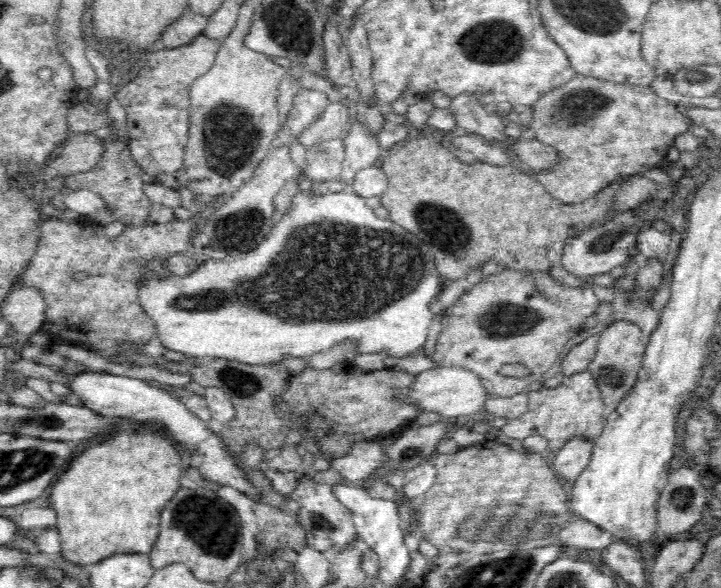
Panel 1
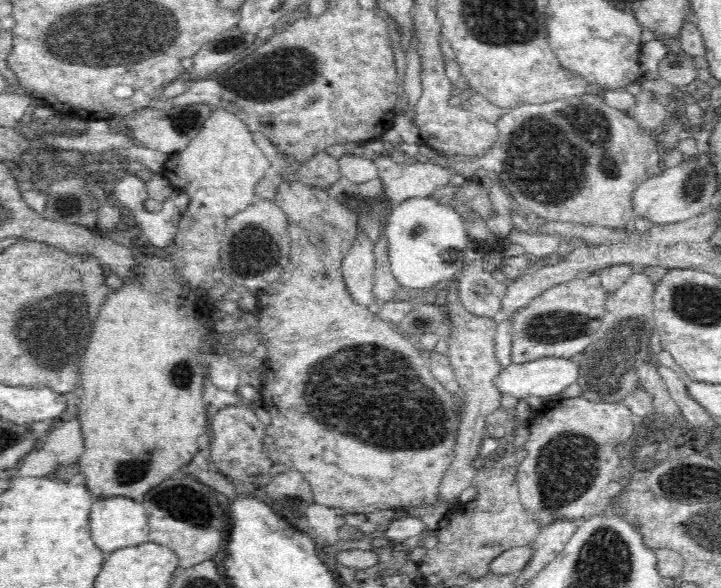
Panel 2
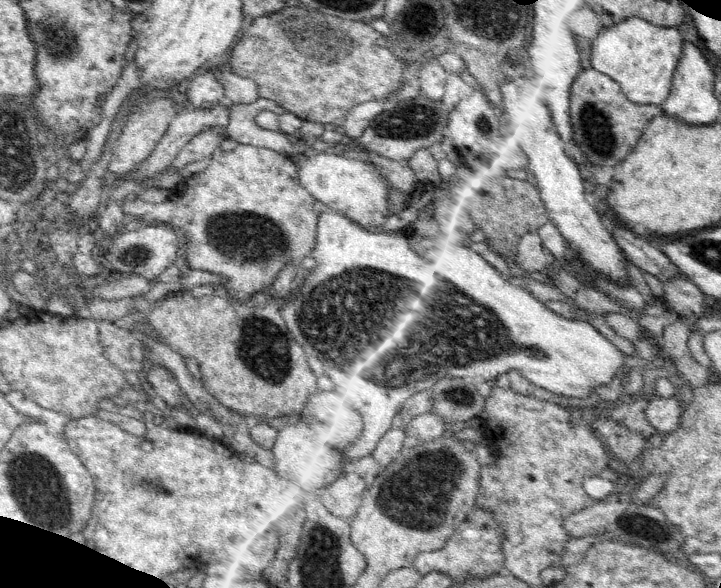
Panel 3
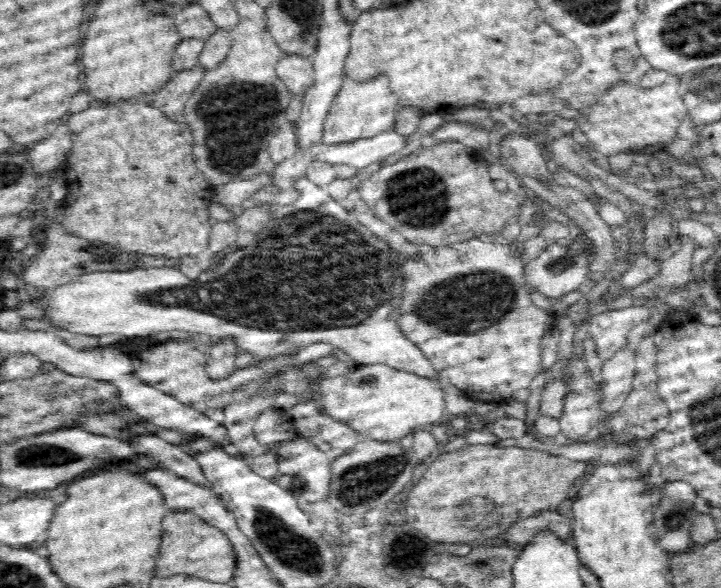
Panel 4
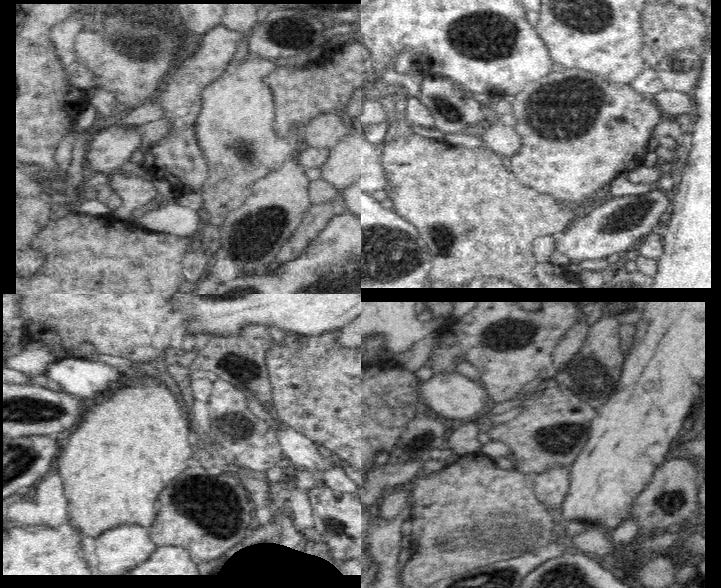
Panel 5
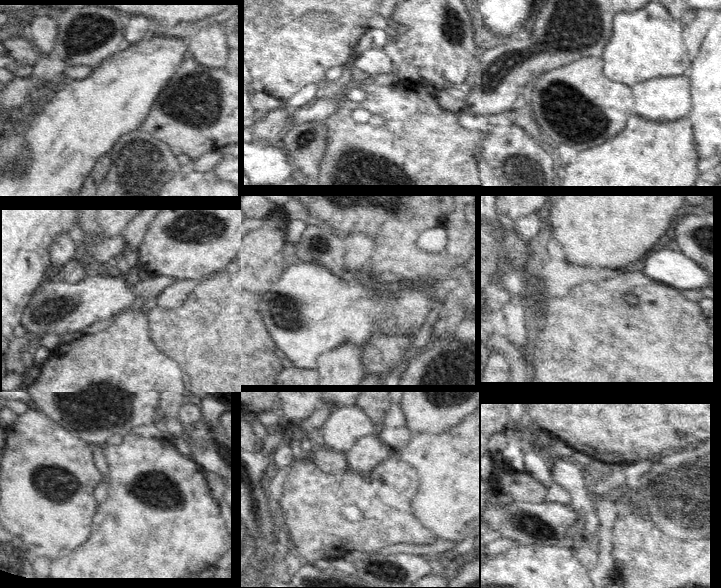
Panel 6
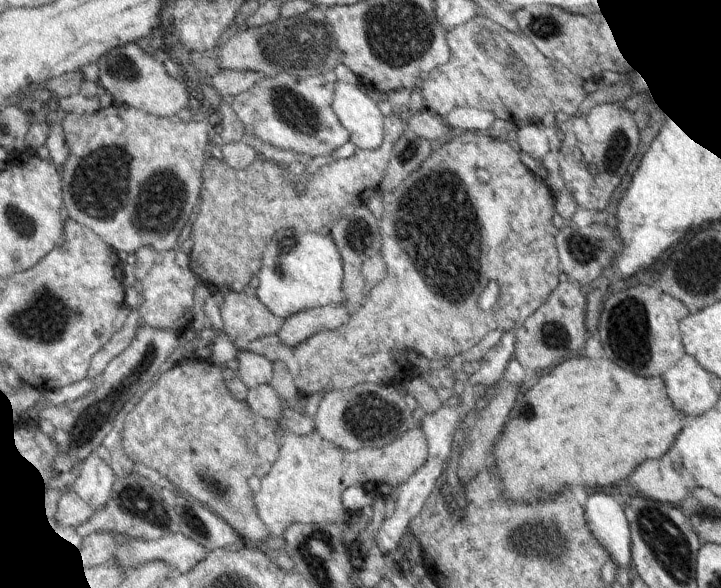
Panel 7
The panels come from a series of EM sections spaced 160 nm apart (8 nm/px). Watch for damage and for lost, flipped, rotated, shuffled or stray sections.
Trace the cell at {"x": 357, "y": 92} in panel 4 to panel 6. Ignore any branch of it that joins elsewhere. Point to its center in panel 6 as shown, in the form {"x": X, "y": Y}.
{"x": 339, "y": 372}

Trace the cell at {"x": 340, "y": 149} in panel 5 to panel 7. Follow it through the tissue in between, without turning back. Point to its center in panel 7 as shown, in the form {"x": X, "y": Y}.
{"x": 253, "y": 368}

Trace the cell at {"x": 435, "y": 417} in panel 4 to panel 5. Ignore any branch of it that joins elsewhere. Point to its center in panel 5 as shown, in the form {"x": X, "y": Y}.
{"x": 451, "y": 397}

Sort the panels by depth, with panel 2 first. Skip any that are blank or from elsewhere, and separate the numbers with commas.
2, 7, 6, 5, 1, 3, 4

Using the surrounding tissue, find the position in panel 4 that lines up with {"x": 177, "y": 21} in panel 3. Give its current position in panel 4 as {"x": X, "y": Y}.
{"x": 631, "y": 486}

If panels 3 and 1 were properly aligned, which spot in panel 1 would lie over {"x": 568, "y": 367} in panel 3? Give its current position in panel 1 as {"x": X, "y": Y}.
{"x": 141, "y": 297}

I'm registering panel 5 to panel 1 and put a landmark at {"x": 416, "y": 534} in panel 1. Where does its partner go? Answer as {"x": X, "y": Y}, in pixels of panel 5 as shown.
{"x": 400, "y": 542}

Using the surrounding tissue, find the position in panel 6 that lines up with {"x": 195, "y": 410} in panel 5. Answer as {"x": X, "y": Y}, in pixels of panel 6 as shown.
{"x": 549, "y": 202}

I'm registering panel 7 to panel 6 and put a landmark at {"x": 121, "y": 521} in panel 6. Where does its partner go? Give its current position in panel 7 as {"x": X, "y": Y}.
{"x": 30, "y": 298}

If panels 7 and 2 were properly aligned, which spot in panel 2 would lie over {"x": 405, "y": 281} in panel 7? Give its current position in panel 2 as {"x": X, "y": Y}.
{"x": 350, "y": 339}

